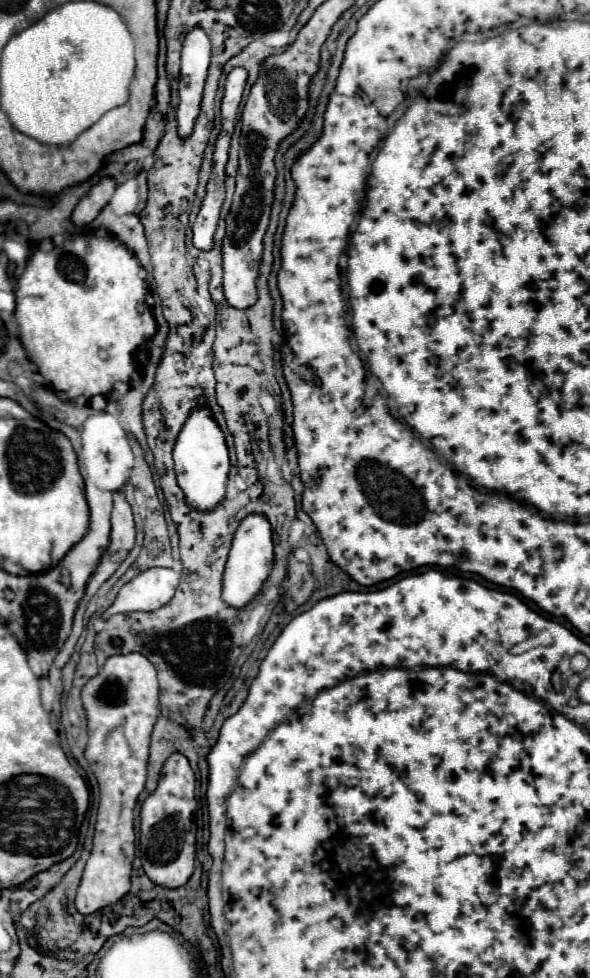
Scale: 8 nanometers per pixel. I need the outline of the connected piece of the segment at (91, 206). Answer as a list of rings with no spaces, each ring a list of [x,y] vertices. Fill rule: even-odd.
[[[104,178],[104,180],[100,180],[100,182],[78,202],[78,206],[74,208],[72,224],[78,226],[78,228],[82,228],[82,226],[94,222],[96,216],[100,214],[100,210],[110,202],[114,190],[116,190],[114,178]]]

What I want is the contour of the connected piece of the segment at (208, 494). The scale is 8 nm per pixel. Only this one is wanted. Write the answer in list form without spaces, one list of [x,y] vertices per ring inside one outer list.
[[[200,404],[190,410],[186,424],[182,426],[176,444],[174,444],[174,464],[176,478],[180,488],[184,490],[186,502],[196,510],[212,510],[218,502],[224,500],[228,470],[230,470],[230,454],[226,446],[226,438],[210,406]]]

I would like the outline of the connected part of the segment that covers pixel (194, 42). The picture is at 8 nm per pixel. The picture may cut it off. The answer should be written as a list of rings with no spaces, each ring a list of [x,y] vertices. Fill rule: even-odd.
[[[194,28],[182,46],[180,68],[180,104],[178,104],[178,134],[188,138],[200,114],[204,84],[210,66],[210,40],[202,28]]]

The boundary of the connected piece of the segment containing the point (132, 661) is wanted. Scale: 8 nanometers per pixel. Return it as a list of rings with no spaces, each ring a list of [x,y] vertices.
[[[136,652],[108,658],[102,670],[94,678],[90,678],[86,686],[82,688],[82,702],[88,716],[88,746],[84,750],[84,756],[90,762],[90,768],[100,786],[100,806],[98,806],[92,854],[86,862],[82,882],[76,892],[76,908],[80,914],[94,914],[102,910],[104,906],[116,904],[130,890],[130,874],[132,874],[132,862],[134,862],[134,850],[136,850],[134,848],[134,840],[136,840],[134,806],[146,784],[150,734],[160,716],[158,696],[160,696],[160,688],[156,680],[156,668],[144,654],[136,654]]]

